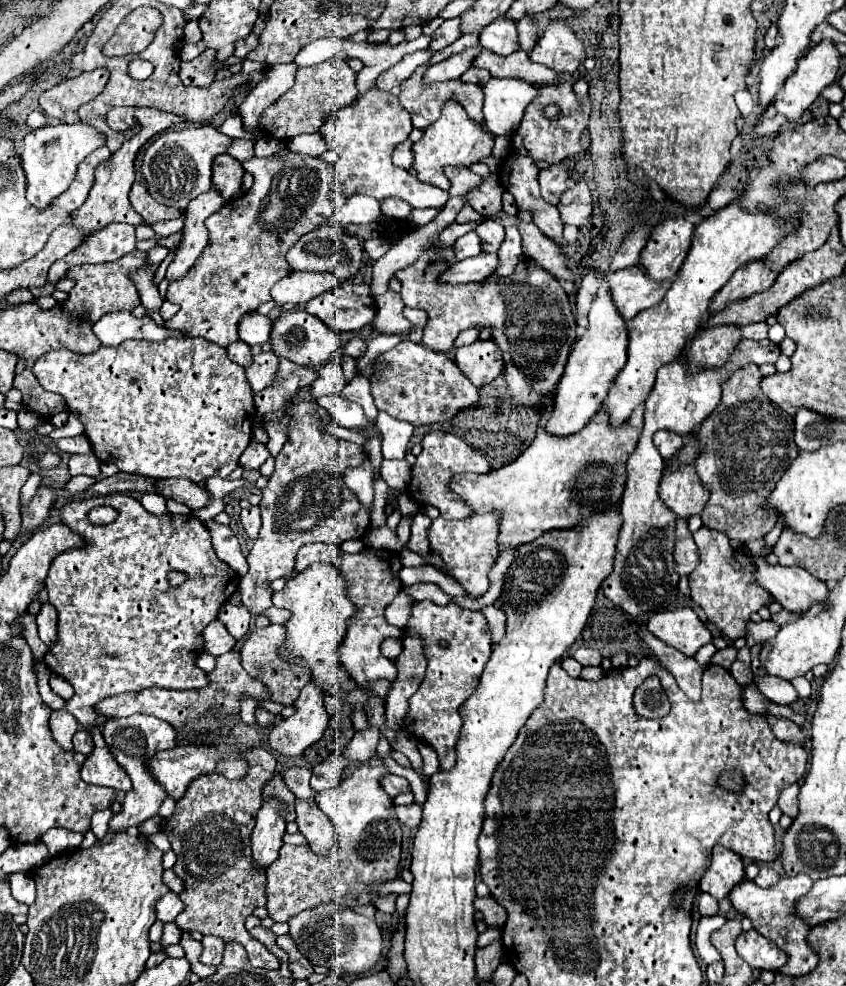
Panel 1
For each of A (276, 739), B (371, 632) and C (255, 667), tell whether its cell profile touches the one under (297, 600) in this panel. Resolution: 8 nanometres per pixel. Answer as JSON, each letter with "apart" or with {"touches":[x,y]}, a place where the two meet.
{"A":{"touches":[318,688]},"B":{"touches":[349,616]},"C":{"touches":[287,660]}}

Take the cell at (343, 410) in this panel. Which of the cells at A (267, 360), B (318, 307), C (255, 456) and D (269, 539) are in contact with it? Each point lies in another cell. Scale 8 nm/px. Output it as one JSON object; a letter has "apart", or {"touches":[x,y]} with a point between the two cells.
{"A":"apart","B":"apart","C":"apart","D":{"touches":[324,408]}}

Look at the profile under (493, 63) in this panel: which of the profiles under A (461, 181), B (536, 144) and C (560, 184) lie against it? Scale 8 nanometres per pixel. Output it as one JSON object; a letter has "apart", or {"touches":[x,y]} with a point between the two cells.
{"A":"apart","B":{"touches":[546,83]},"C":"apart"}

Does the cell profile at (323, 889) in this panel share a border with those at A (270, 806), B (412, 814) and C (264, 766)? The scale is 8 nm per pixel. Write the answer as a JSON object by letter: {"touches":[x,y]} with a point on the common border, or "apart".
{"A":{"touches":[277,857]},"B":{"touches":[396,815]},"C":{"touches":[265,888]}}

